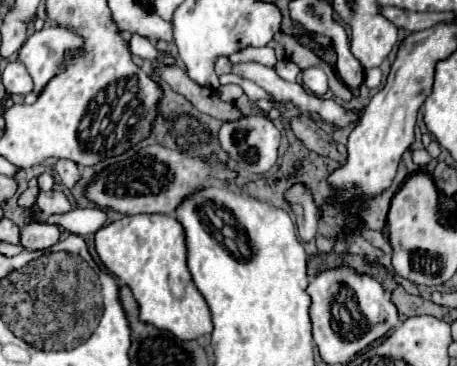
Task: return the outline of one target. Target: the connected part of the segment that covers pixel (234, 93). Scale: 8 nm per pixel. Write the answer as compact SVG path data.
M220 85L218 93L220 93L222 101L230 101L230 103L234 103L236 99L240 99L244 95L240 85Z

